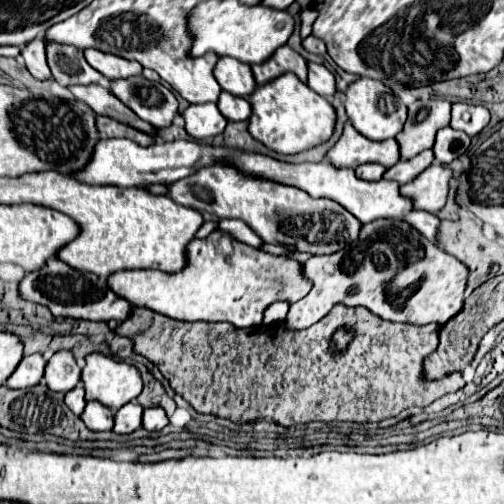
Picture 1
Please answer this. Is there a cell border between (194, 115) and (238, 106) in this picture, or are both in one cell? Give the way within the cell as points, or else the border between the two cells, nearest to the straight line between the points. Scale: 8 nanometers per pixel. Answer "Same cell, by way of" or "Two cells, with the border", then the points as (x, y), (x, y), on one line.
Two cells, with the border (217, 102), (217, 106), (220, 110), (220, 113), (222, 113), (222, 115), (226, 117), (226, 119), (229, 122)

